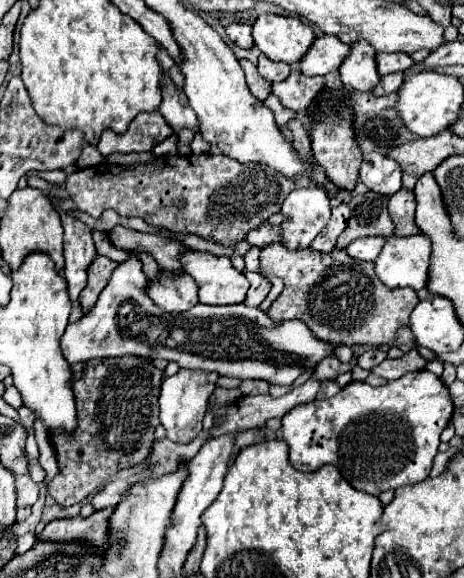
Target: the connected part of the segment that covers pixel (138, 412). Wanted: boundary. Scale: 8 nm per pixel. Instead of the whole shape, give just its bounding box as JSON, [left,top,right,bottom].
[47,356,163,506]

